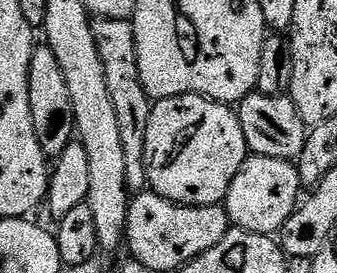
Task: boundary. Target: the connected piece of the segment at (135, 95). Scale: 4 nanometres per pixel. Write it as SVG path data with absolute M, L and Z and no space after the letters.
M116 18L95 19L92 23L92 38L96 38L96 50L100 50L100 62L104 62L104 70L108 78L108 94L112 94L112 107L116 109L116 119L120 122L120 139L124 142L126 163L126 186L131 190L145 189L148 184L146 131L152 101L140 82L133 23L130 20Z

